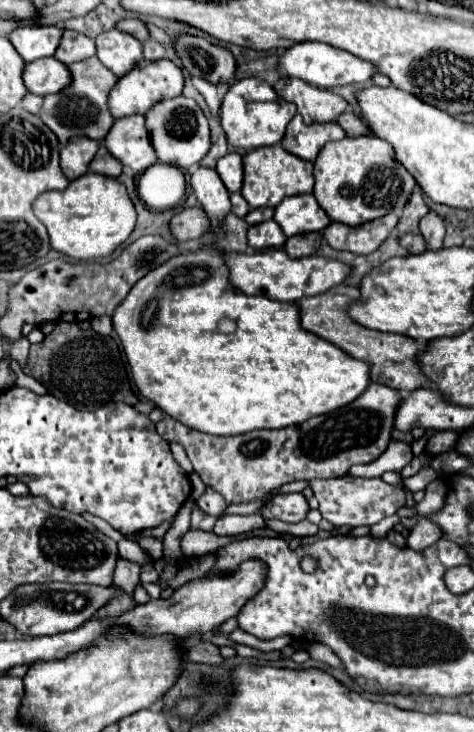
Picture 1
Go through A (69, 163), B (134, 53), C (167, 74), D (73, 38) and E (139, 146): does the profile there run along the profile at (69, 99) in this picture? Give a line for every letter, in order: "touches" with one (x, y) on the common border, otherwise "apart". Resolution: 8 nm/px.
A: touches (81, 135)
B: touches (106, 67)
C: touches (107, 100)
D: touches (81, 59)
E: touches (108, 131)

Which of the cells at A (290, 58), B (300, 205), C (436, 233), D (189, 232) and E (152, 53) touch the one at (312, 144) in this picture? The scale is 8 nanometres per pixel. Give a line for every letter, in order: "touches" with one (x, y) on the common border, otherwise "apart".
A: apart
B: apart
C: apart
D: apart
E: apart

